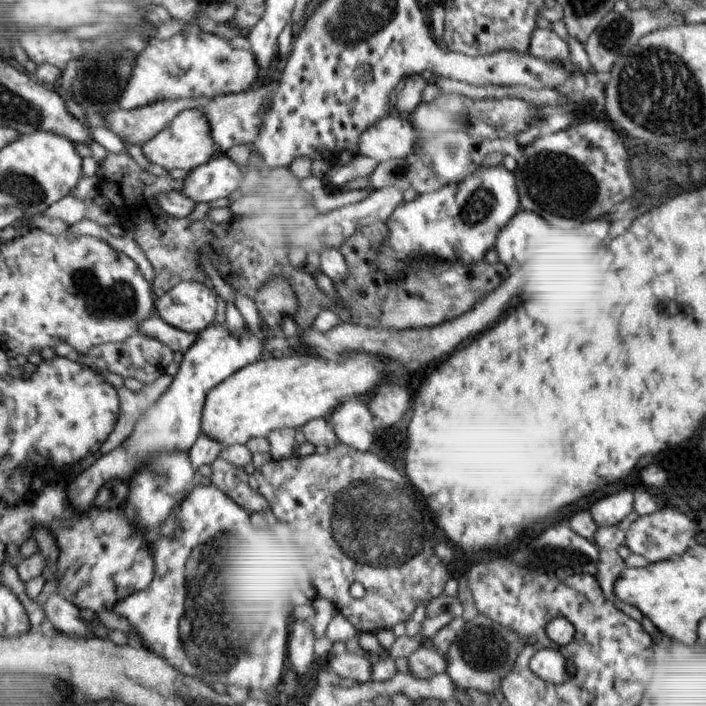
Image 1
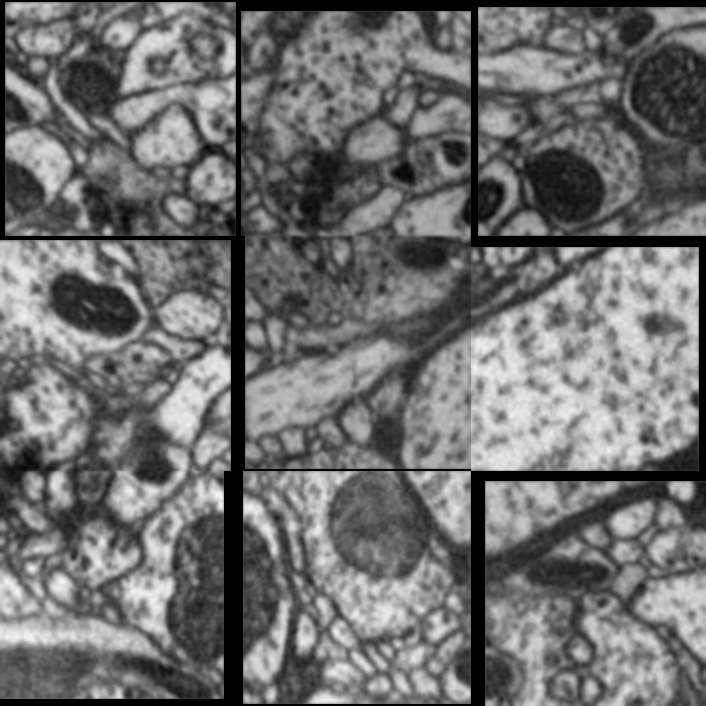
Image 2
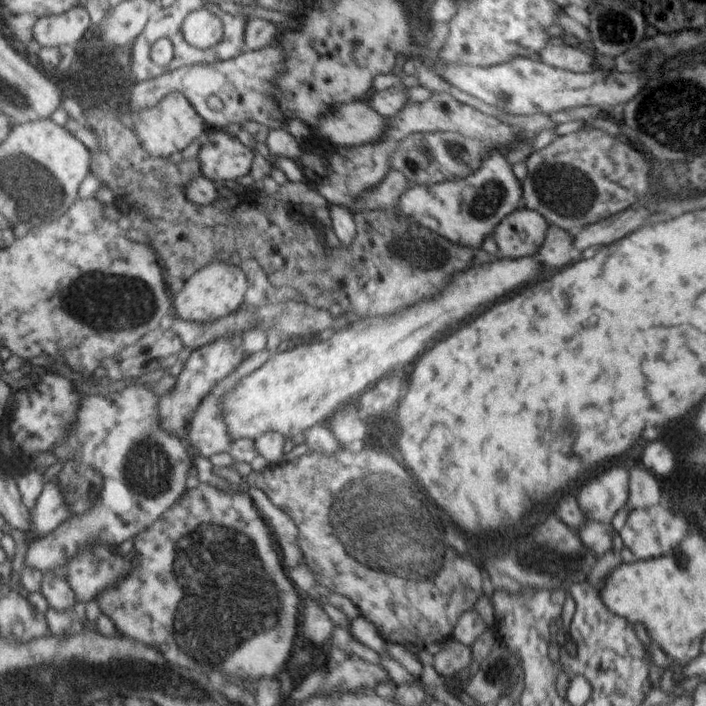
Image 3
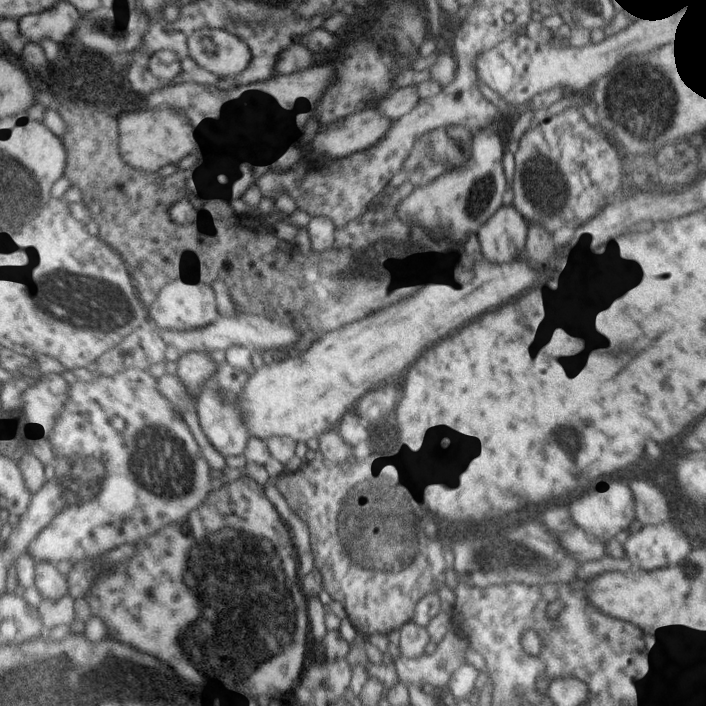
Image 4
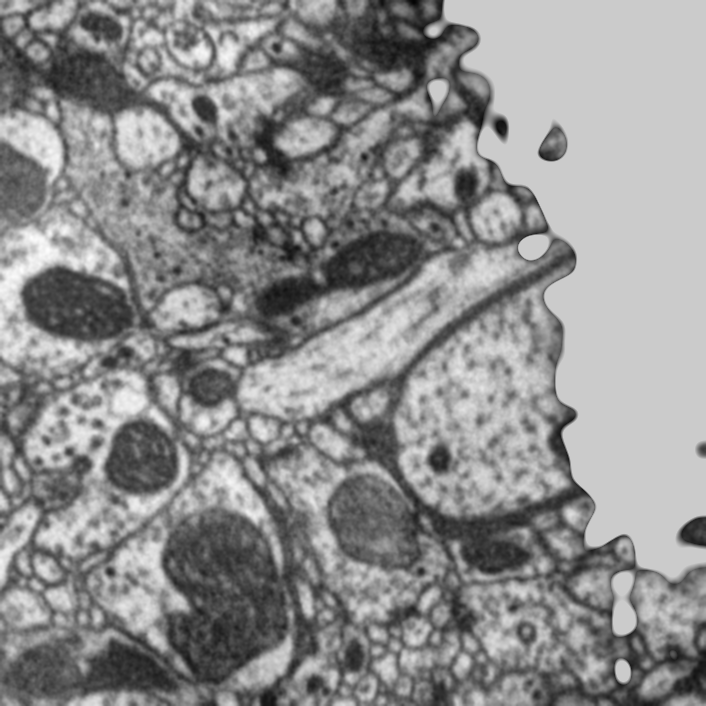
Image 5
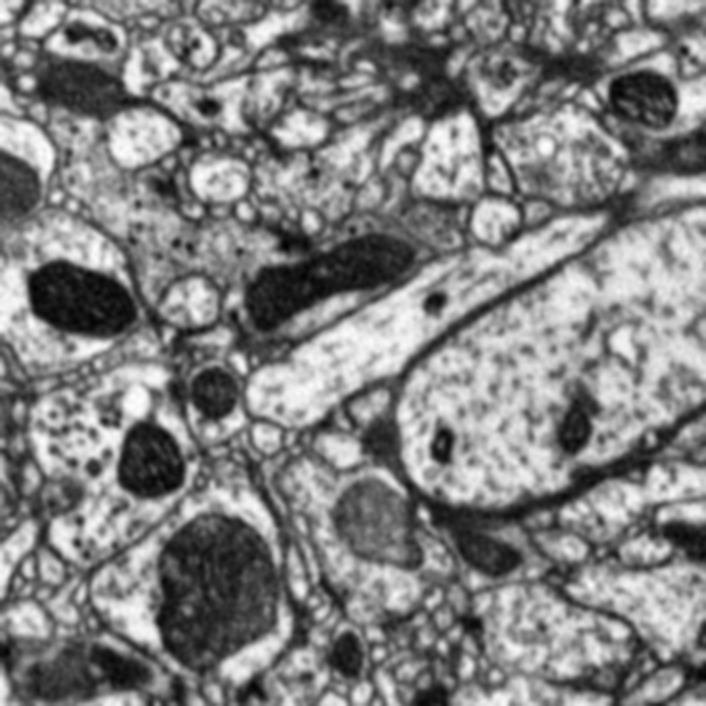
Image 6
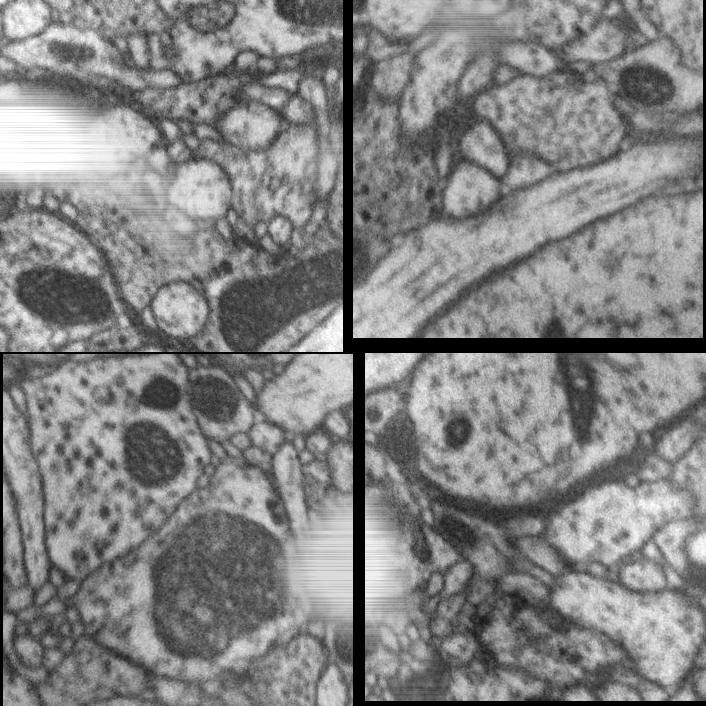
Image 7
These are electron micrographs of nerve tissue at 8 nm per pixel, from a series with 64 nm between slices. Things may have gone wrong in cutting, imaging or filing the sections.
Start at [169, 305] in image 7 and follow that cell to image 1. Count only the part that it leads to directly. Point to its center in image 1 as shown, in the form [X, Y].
[190, 306]

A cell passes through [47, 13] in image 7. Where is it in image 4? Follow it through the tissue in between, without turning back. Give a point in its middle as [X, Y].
[60, 24]

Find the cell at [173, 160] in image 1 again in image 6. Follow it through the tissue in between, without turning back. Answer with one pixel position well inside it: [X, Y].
[140, 136]

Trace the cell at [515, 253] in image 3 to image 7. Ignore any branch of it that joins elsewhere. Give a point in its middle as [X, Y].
[470, 190]

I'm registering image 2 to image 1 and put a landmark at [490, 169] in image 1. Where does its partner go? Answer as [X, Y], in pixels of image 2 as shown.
[500, 169]

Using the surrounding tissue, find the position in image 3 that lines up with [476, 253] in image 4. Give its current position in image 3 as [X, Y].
[488, 246]

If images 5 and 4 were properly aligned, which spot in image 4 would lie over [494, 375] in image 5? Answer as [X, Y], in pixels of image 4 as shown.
[493, 370]

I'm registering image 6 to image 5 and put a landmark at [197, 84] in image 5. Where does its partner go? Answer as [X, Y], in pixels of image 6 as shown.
[204, 83]

